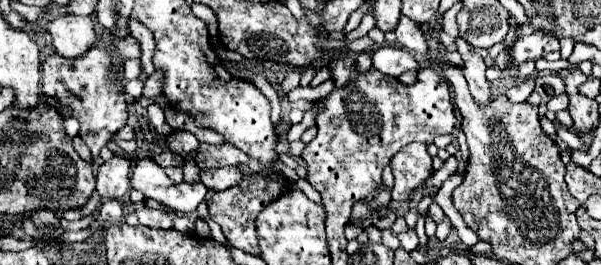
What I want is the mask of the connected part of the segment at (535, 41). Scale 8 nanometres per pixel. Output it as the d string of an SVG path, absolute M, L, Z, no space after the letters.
M533 30L533 34L519 38L517 42L511 44L511 62L503 68L503 72L507 74L513 66L525 62L525 60L537 60L543 58L543 54L559 50L559 40L551 38L549 34L543 34L543 30Z

